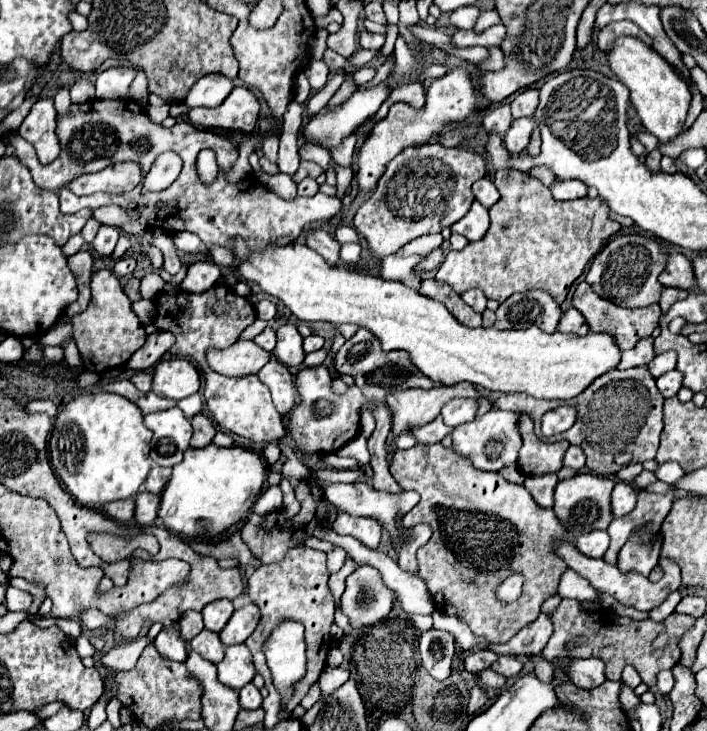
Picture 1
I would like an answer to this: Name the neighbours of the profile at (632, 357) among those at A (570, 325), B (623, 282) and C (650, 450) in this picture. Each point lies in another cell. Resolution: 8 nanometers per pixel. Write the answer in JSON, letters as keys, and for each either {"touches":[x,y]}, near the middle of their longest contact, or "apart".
{"A":"apart","B":"apart","C":{"touches":[631,367]}}

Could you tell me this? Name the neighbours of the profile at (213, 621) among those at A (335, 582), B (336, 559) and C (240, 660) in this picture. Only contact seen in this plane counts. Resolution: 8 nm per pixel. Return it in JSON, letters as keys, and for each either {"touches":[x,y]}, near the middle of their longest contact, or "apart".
{"A":"apart","B":"apart","C":"apart"}

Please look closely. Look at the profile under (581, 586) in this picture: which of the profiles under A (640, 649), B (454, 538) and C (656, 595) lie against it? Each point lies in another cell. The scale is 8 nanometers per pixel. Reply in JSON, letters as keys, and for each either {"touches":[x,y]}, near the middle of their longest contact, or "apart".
{"A":{"touches":[572,599]},"B":{"touches":[559,579]},"C":{"touches":[585,578]}}

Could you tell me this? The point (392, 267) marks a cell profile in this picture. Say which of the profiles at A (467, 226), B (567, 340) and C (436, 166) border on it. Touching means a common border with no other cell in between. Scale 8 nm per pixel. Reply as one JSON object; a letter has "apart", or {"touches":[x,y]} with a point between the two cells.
{"A":"apart","B":{"touches":[399,282]},"C":{"touches":[387,255]}}

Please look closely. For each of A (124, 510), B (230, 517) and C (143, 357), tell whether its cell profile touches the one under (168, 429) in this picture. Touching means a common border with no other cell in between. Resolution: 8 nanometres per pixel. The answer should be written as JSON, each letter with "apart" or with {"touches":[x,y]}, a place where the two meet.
{"A":"apart","B":{"touches":[182,456]},"C":"apart"}

